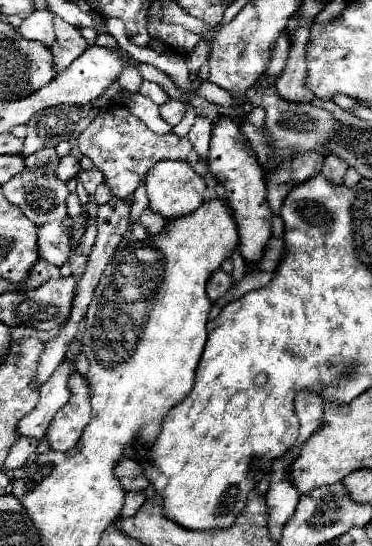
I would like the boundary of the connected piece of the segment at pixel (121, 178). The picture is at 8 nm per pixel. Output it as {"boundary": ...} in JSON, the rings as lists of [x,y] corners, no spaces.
{"boundary":[[[113,106],[103,110],[78,139],[78,148],[83,156],[89,156],[105,176],[105,184],[113,196],[131,196],[139,182],[145,178],[149,168],[159,160],[185,160],[193,150],[187,138],[179,138],[173,132],[159,136],[151,132],[139,118],[135,118],[127,108]]]}

